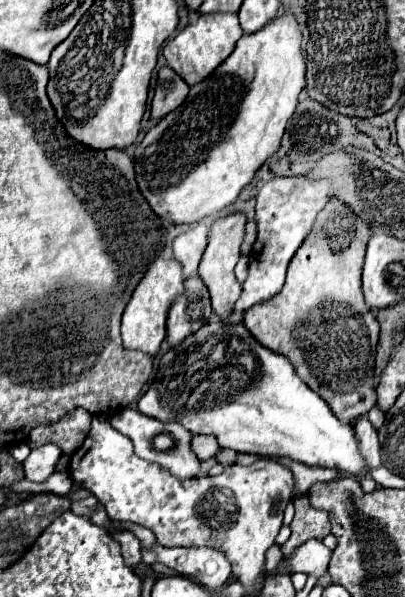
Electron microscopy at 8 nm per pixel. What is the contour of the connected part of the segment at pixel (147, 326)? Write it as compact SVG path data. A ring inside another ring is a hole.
M157 258L151 264L151 268L147 270L147 274L143 276L143 280L137 284L137 288L135 288L135 292L133 292L125 312L123 312L123 320L121 320L123 346L155 356L161 348L161 342L165 340L165 334L167 334L165 324L167 324L169 306L183 292L185 292L185 278L183 278L181 264L175 258L171 258L171 260Z

